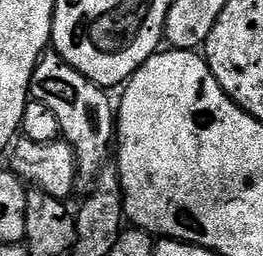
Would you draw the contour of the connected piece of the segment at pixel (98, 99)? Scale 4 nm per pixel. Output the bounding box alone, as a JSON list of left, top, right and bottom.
[29,49,117,176]

